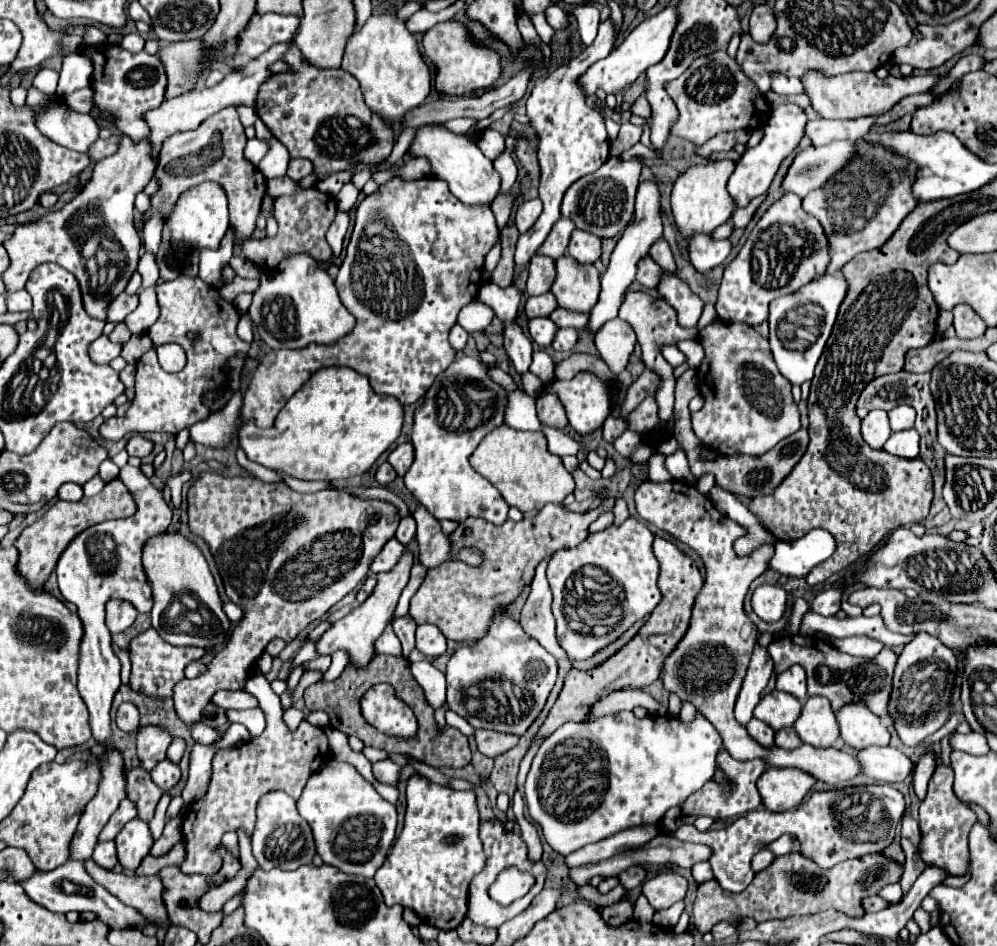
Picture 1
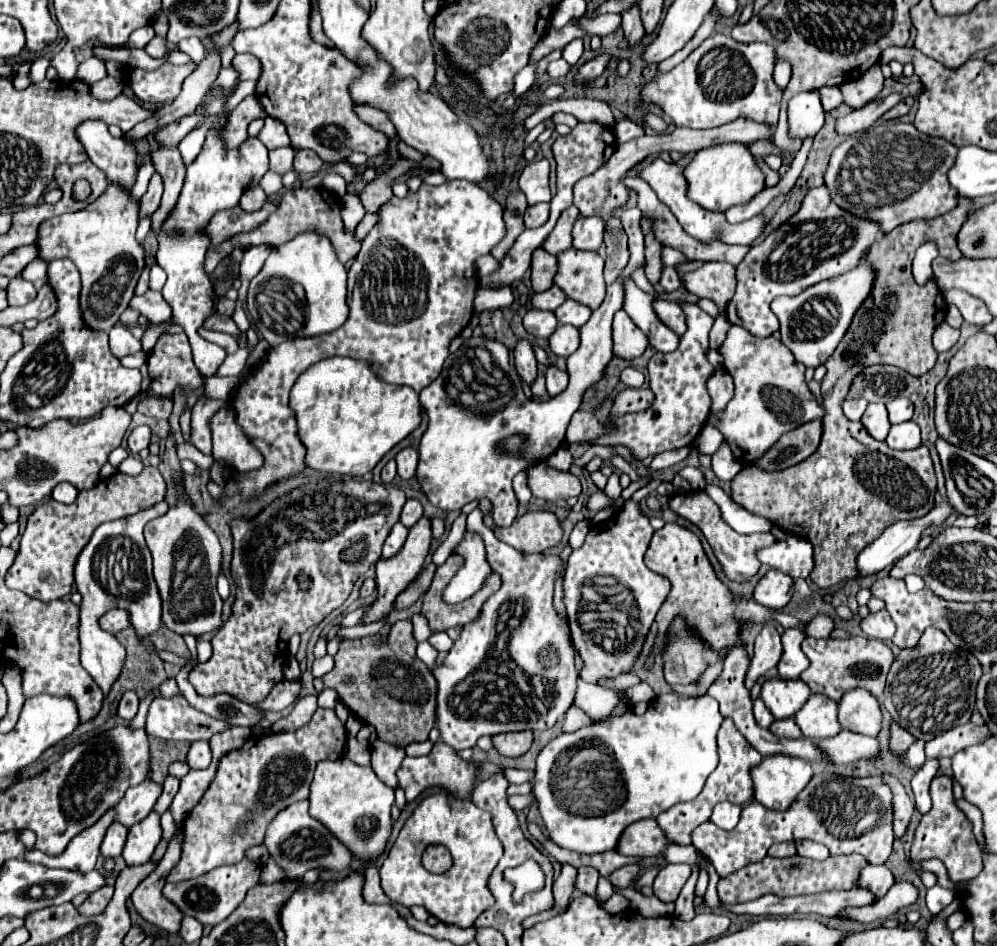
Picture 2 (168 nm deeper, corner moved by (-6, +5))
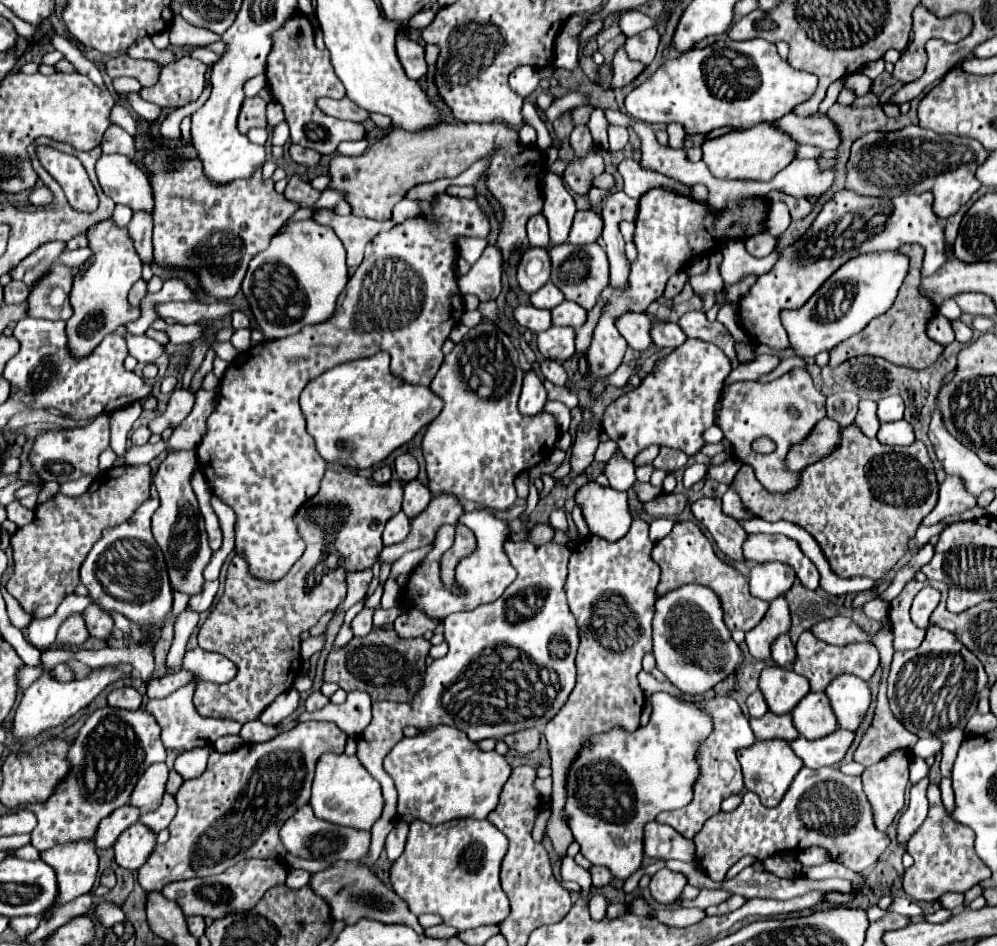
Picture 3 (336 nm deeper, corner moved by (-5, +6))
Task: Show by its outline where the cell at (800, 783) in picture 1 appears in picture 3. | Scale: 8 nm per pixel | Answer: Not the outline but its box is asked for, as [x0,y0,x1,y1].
[737,740,803,808]

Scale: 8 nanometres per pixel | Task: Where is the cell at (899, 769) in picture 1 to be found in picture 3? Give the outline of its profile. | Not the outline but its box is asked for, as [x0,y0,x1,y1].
[791,730,853,768]

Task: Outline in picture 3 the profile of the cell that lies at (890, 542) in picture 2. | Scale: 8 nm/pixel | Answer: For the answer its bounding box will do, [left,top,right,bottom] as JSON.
[923,474,977,526]

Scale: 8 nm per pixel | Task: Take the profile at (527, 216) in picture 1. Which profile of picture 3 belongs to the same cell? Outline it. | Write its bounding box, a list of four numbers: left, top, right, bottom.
[527,214,551,248]

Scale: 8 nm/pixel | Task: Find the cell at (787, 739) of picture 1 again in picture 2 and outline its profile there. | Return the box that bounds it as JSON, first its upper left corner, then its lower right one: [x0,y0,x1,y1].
[770,719,802,739]

